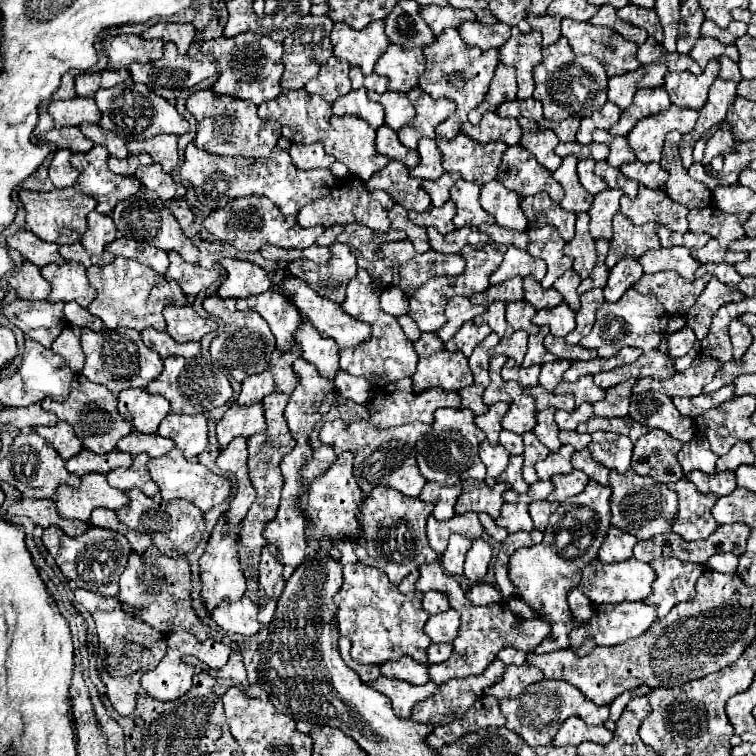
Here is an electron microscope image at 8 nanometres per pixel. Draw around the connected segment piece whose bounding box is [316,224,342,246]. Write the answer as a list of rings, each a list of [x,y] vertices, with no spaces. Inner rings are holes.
[[[338,224],[328,226],[328,228],[324,230],[324,234],[316,240],[316,244],[318,244],[318,246],[330,246],[330,244],[336,242],[336,236],[338,236],[340,232],[342,232],[342,226],[338,226]]]

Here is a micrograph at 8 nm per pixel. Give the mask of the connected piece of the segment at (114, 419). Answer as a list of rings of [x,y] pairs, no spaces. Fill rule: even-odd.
[[[82,374],[74,376],[70,396],[66,400],[58,402],[58,400],[46,398],[40,404],[44,410],[54,412],[60,420],[66,420],[76,430],[76,434],[82,438],[84,448],[92,450],[96,454],[104,454],[104,452],[114,450],[118,440],[122,440],[124,436],[128,436],[132,432],[132,426],[118,416],[116,394],[112,394],[106,386],[98,386],[90,380],[86,380],[86,376],[82,376]]]

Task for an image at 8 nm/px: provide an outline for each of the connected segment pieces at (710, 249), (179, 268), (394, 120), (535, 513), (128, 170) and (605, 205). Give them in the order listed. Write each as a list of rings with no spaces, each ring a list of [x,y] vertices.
[[[710,240],[704,248],[692,250],[692,256],[694,256],[694,260],[698,260],[700,264],[706,264],[706,262],[730,262],[730,264],[736,264],[736,262],[740,262],[740,260],[746,260],[748,254],[722,250],[720,244],[718,244],[718,240]]]
[[[168,252],[168,256],[170,266],[166,270],[166,278],[176,280],[186,296],[196,296],[218,278],[214,270],[204,270],[200,264],[184,262],[182,256],[178,256],[178,252]]]
[[[368,92],[368,98],[384,106],[386,124],[396,132],[406,124],[410,124],[410,120],[414,120],[414,106],[410,104],[408,96],[402,92],[384,92],[384,94]]]
[[[542,500],[542,502],[534,502],[534,504],[530,504],[530,516],[532,516],[534,528],[540,530],[540,532],[544,532],[550,514],[552,514],[558,506],[560,506],[558,502],[548,502],[548,500]]]
[[[110,156],[110,158],[108,158],[108,166],[110,166],[110,170],[112,170],[114,174],[134,176],[136,168],[140,166],[140,160],[138,160],[138,156],[130,156],[130,158],[126,158],[126,160],[118,160],[118,158]]]
[[[606,188],[600,194],[596,194],[594,204],[588,210],[588,214],[592,218],[590,236],[594,240],[598,240],[598,238],[610,240],[612,238],[612,218],[620,208],[620,204],[618,204],[620,196],[622,196],[622,192],[618,192],[618,188],[614,188],[614,190]]]

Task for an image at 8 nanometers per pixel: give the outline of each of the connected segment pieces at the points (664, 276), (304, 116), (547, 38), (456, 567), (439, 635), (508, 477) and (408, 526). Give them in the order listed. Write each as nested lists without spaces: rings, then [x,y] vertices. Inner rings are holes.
[[[658,272],[658,274],[644,274],[634,284],[634,290],[658,298],[668,314],[686,314],[706,288],[708,280],[710,274],[688,282],[678,272]]]
[[[306,90],[282,92],[274,100],[262,102],[258,106],[258,116],[262,120],[280,122],[282,136],[288,138],[290,142],[296,142],[296,144],[322,142],[326,152],[336,156],[336,160],[344,162],[350,168],[350,172],[354,172],[360,180],[368,180],[374,172],[378,172],[380,168],[384,168],[390,162],[386,156],[376,154],[376,150],[374,150],[376,130],[370,128],[370,124],[366,124],[358,116],[334,116],[332,104],[328,104],[320,96],[308,94]]]
[[[534,16],[534,18],[528,18],[532,30],[538,30],[542,34],[542,48],[558,42],[562,38],[560,34],[560,22],[562,18],[558,16]]]
[[[460,534],[450,536],[448,550],[442,554],[442,566],[448,574],[452,574],[452,576],[462,574],[464,556],[466,556],[466,550],[470,548],[470,544],[472,544],[472,540],[466,536],[460,536]]]
[[[450,608],[448,612],[430,616],[428,622],[426,622],[426,626],[424,626],[424,632],[436,644],[440,644],[440,642],[452,642],[456,638],[458,626],[460,626],[460,616],[458,616],[456,610]]]
[[[510,456],[508,468],[498,476],[498,482],[508,482],[518,494],[524,494],[528,490],[528,484],[522,478],[522,460],[522,456]]]
[[[376,486],[360,502],[360,538],[356,540],[358,562],[380,568],[388,574],[392,584],[400,584],[412,570],[418,570],[422,564],[432,564],[438,560],[438,554],[430,548],[426,538],[426,518],[432,512],[432,504],[422,502],[420,498],[408,498],[392,488]]]

